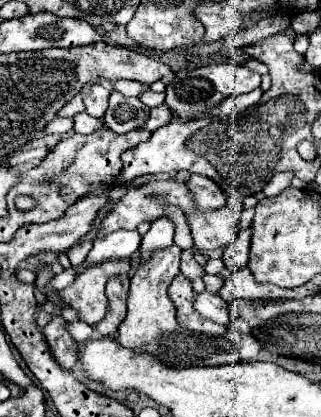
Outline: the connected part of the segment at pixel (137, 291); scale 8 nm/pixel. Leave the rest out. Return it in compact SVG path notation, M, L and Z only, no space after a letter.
M172 245L164 251L158 251L150 263L140 265L136 275L130 281L128 293L128 315L118 327L118 343L126 349L146 351L152 357L160 357L166 367L186 369L186 367L210 367L240 361L236 347L230 339L196 335L188 329L182 329L176 321L176 305L168 295L168 287L174 277L180 273L180 253L182 249Z

